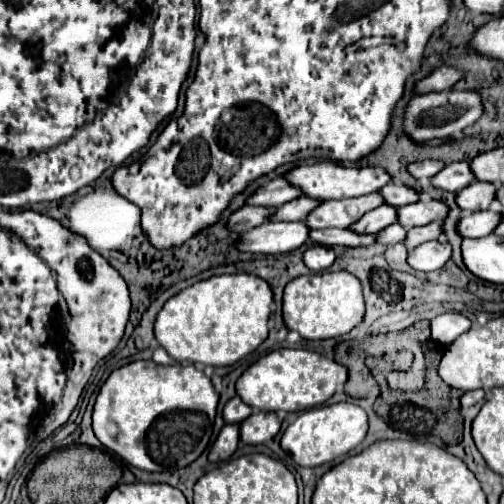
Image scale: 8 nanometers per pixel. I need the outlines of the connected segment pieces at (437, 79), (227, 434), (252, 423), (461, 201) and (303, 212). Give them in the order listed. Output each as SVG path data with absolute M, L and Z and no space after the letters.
M441 65L429 77L419 81L415 91L417 91L417 95L421 95L421 93L429 93L429 91L451 89L459 81L459 77L463 77L463 71L459 71L455 67L449 67L449 65Z
M225 425L217 437L217 441L211 445L209 451L209 461L211 463L219 463L219 461L227 461L239 443L239 425Z
M259 411L241 423L241 439L247 445L259 445L273 439L281 429L281 421L273 411Z
M473 181L469 187L457 193L457 205L465 211L483 211L489 209L491 203L495 201L495 185L487 185L483 181Z
M311 197L293 199L293 201L277 207L271 221L303 221L303 217L307 217L307 213L311 213L311 209L315 209L315 205L319 205L319 201L311 201Z

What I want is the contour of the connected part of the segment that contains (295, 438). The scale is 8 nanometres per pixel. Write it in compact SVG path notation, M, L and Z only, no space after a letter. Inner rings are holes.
M335 403L303 411L283 433L281 447L291 453L301 467L319 467L323 463L335 461L355 449L367 435L367 413L355 403Z

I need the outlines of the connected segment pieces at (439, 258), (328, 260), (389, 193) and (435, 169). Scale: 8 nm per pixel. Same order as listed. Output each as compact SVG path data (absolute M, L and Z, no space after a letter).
M427 241L409 253L407 263L417 271L437 271L451 259L451 253L447 241Z
M311 245L303 253L303 261L311 271L325 271L335 261L335 251L325 245Z
M391 183L391 185L385 185L379 193L385 197L387 203L397 205L397 207L401 207L401 205L409 205L411 201L417 201L417 199L421 197L415 189L403 185L403 183Z
M433 159L417 161L417 163L409 165L409 173L417 179L421 179L421 177L431 179L431 177L435 177L435 173L439 173L439 169L443 169L443 165L445 165L443 161L433 161Z

